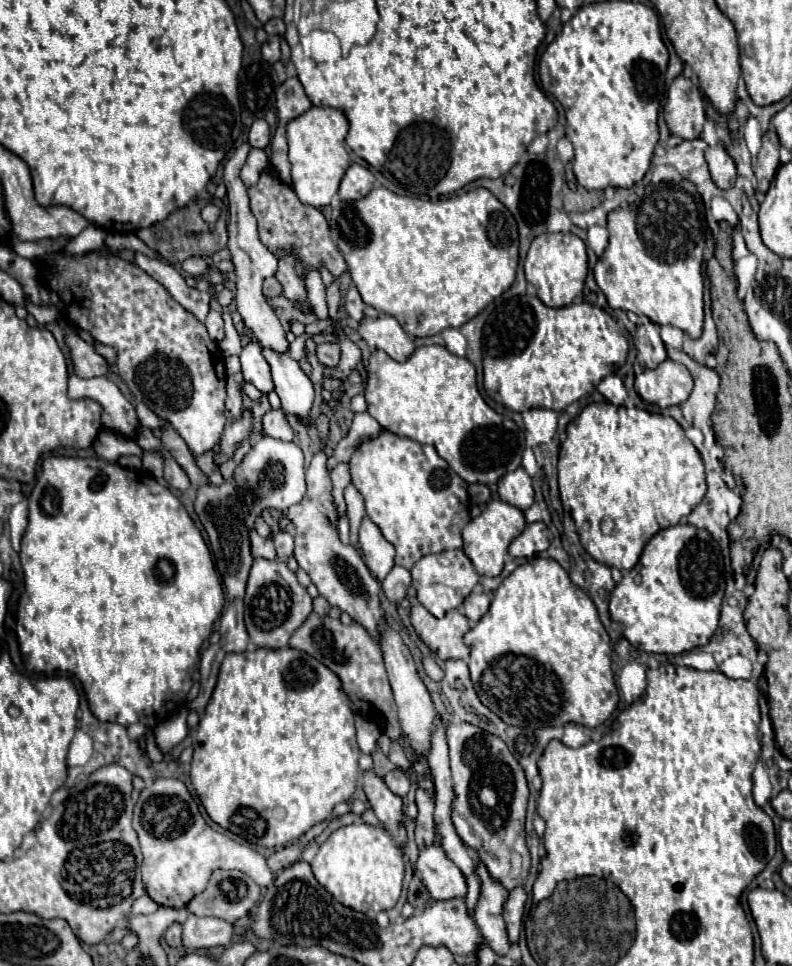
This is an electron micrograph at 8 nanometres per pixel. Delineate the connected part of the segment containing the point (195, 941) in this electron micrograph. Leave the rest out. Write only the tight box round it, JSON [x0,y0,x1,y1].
[183,915,233,949]

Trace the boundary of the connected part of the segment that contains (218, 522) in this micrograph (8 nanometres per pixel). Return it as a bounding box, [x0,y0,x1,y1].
[189,437,305,713]

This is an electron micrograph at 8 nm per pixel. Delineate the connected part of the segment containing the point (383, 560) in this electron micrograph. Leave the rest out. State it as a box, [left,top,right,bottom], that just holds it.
[359,515,395,581]

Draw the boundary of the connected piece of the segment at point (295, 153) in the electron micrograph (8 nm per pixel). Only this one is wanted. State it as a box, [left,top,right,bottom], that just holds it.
[287,107,349,207]

